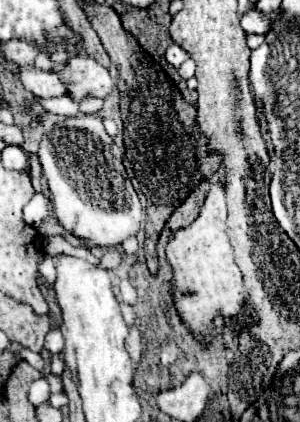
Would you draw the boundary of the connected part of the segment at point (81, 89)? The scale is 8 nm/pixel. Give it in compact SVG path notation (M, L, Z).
M80 55L68 59L68 65L62 71L62 77L66 81L70 81L70 95L76 101L84 95L106 97L114 87L114 81L112 81L108 69L104 69L94 59L80 57Z

